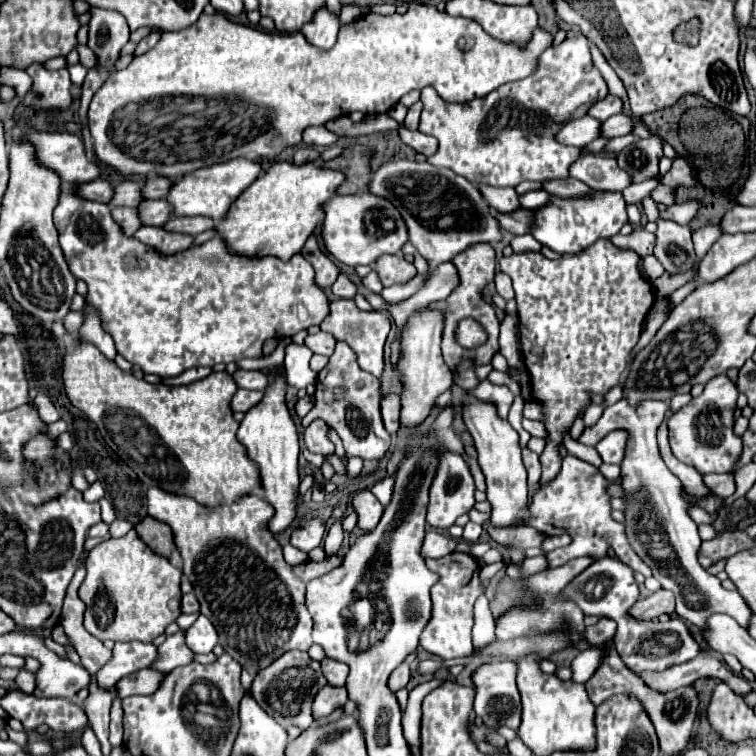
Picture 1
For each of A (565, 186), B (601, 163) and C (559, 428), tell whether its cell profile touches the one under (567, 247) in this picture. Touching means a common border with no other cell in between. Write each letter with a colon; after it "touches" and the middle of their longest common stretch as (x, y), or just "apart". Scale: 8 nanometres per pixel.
A: touches (571, 196)
B: touches (607, 191)
C: touches (586, 247)

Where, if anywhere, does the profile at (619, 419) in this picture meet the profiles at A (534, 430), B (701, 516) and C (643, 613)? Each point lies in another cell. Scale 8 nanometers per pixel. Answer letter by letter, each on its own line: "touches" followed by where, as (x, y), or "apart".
A: apart
B: touches (690, 516)
C: touches (674, 598)

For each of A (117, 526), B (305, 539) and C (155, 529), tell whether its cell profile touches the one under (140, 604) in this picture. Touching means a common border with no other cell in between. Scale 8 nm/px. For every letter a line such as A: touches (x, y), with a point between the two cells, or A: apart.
A: touches (122, 535)
B: apart
C: touches (148, 545)

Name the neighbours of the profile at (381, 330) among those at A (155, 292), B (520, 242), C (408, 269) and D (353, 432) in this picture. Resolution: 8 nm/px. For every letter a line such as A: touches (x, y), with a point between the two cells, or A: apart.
A: touches (328, 311)
B: apart
C: apart
D: touches (357, 360)

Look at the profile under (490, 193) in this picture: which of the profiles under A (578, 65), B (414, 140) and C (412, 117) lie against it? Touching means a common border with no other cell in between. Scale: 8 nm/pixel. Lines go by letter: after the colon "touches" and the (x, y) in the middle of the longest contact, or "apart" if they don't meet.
A: touches (494, 185)
B: apart
C: apart

